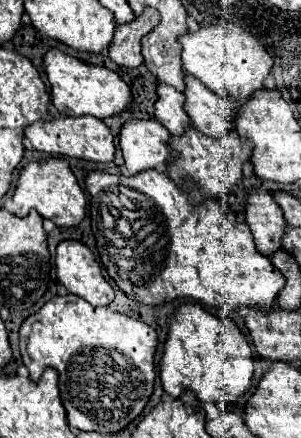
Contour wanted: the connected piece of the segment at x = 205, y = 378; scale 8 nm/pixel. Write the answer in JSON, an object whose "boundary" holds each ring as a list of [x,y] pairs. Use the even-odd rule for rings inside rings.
{"boundary":[[[184,302],[174,310],[158,364],[162,386],[172,398],[178,398],[190,388],[196,392],[198,400],[216,402],[220,408],[228,408],[250,388],[252,364],[250,342],[232,320],[206,312],[198,302]]]}

